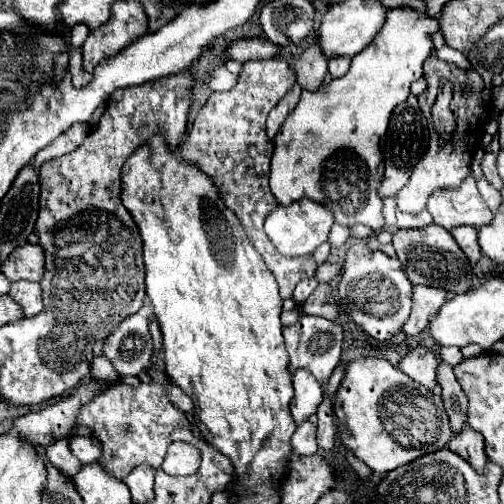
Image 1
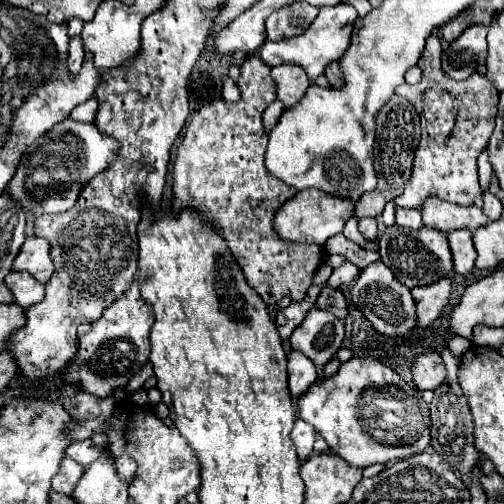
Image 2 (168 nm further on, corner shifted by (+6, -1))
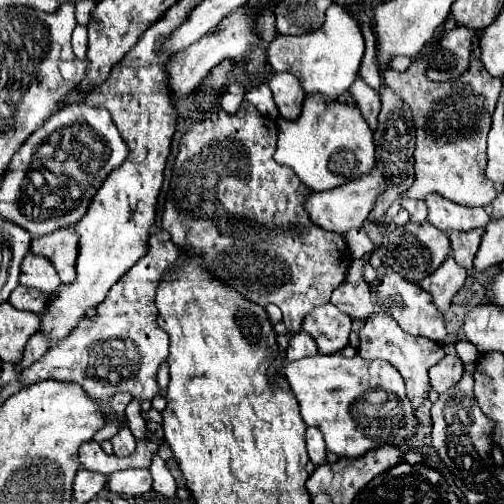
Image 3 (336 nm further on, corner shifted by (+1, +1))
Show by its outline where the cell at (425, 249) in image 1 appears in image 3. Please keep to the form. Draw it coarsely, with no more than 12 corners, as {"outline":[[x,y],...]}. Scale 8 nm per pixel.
{"outline":[[431,222],[387,232],[387,264],[409,282],[433,274],[451,252]]}

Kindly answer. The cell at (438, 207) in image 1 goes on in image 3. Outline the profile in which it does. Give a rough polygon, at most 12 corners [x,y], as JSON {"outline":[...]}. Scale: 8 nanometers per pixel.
{"outline":[[429,194],[427,220],[443,232],[483,228],[483,208]]}

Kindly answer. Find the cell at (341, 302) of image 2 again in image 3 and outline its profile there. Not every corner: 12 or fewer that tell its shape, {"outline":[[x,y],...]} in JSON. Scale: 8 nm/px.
{"outline":[[353,260],[331,304],[351,318],[373,312],[363,260]]}

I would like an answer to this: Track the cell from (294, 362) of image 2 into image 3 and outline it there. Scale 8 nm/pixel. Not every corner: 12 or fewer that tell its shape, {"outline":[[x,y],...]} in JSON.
{"outline":[[307,334],[291,336],[285,358],[289,362],[315,356],[317,344]]}

